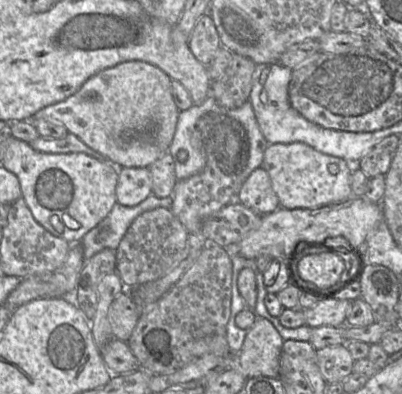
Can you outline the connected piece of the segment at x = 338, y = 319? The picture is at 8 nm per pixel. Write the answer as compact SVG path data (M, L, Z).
M337 298L318 301L314 307L302 310L306 325L311 328L345 325L351 302Z

